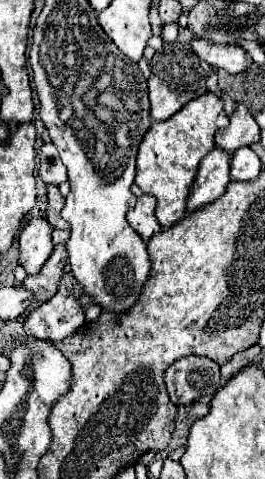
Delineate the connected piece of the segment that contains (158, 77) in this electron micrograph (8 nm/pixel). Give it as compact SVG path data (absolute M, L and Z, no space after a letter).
M182 28L182 34L176 42L164 44L150 60L150 78L148 78L148 92L150 92L150 116L152 120L164 120L176 114L184 104L190 100L206 94L206 72L200 66L200 58L192 52L190 34Z

